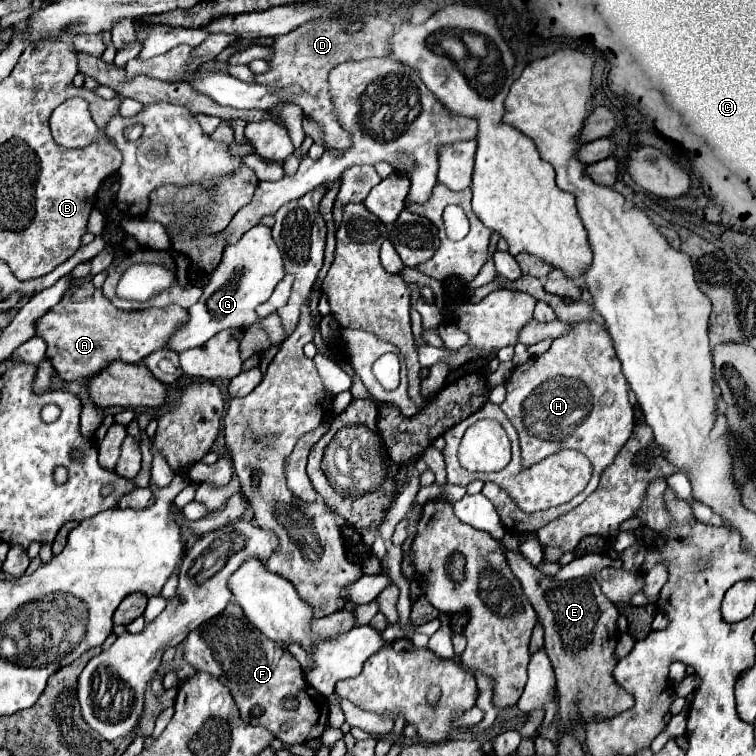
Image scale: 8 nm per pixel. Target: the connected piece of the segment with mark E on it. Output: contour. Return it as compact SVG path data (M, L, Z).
M505 550L505 556L545 630L545 652L551 658L557 676L557 690L561 694L561 722L567 724L573 716L579 716L579 724L583 726L595 716L615 716L629 710L633 706L633 696L611 676L611 668L615 666L613 650L619 640L619 610L603 596L599 582L591 576L567 582L551 580L533 568L521 554Z

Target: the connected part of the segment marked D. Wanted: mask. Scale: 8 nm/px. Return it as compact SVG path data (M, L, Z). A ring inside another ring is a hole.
M365 14L363 16L363 30L355 34L345 34L339 30L335 22L329 20L317 20L311 24L305 24L303 28L297 28L295 32L283 34L275 38L275 56L269 62L271 70L267 74L255 76L259 84L265 84L273 90L283 90L289 86L299 86L301 92L295 94L295 102L301 106L307 118L315 120L323 130L323 140L331 148L349 148L349 134L337 124L333 116L333 108L327 94L327 74L349 60L365 60L365 58L381 58L387 54L387 38L393 32L393 24L377 14Z

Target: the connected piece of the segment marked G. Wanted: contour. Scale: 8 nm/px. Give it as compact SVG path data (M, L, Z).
M261 224L253 226L239 238L239 242L223 250L219 264L213 268L213 272L207 278L207 284L203 286L199 302L187 310L189 320L183 326L183 332L179 332L179 336L175 336L175 340L171 342L171 350L189 350L195 346L203 346L203 342L207 342L211 336L225 328L251 326L253 322L257 322L255 308L271 296L275 284L283 276L283 256L271 236L271 230Z

